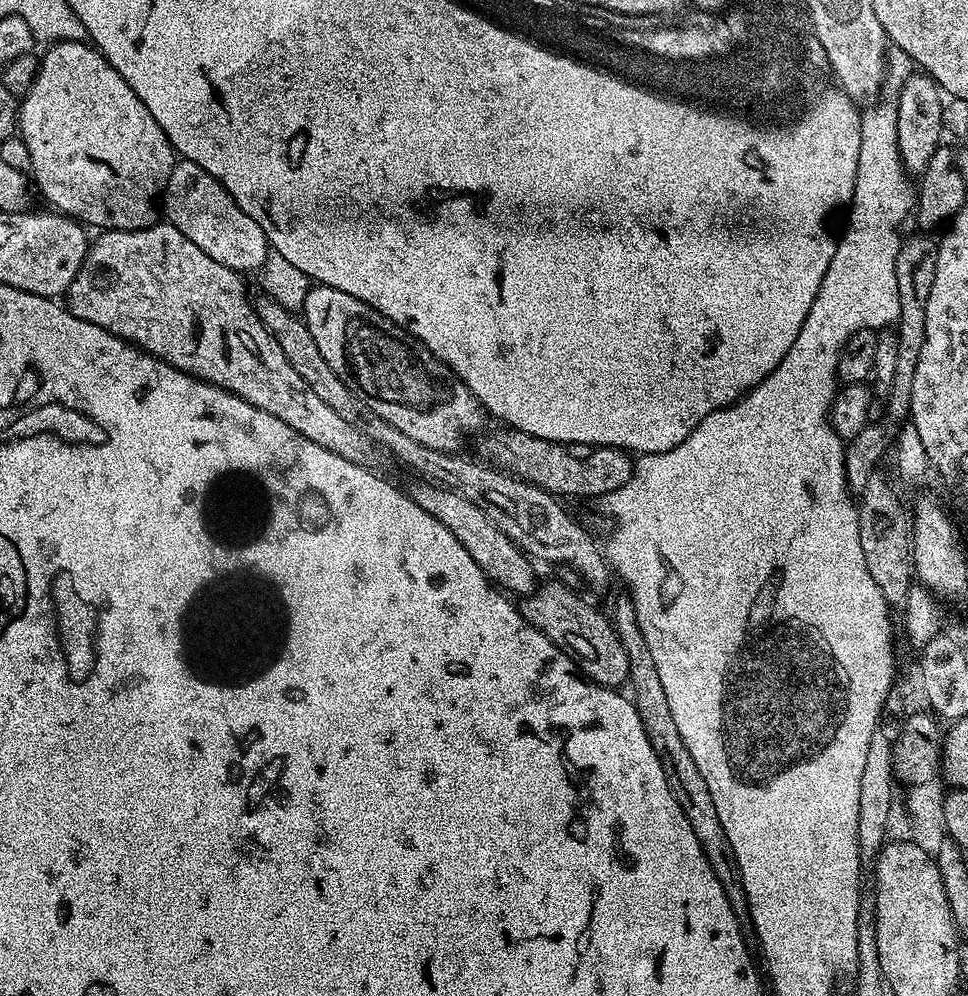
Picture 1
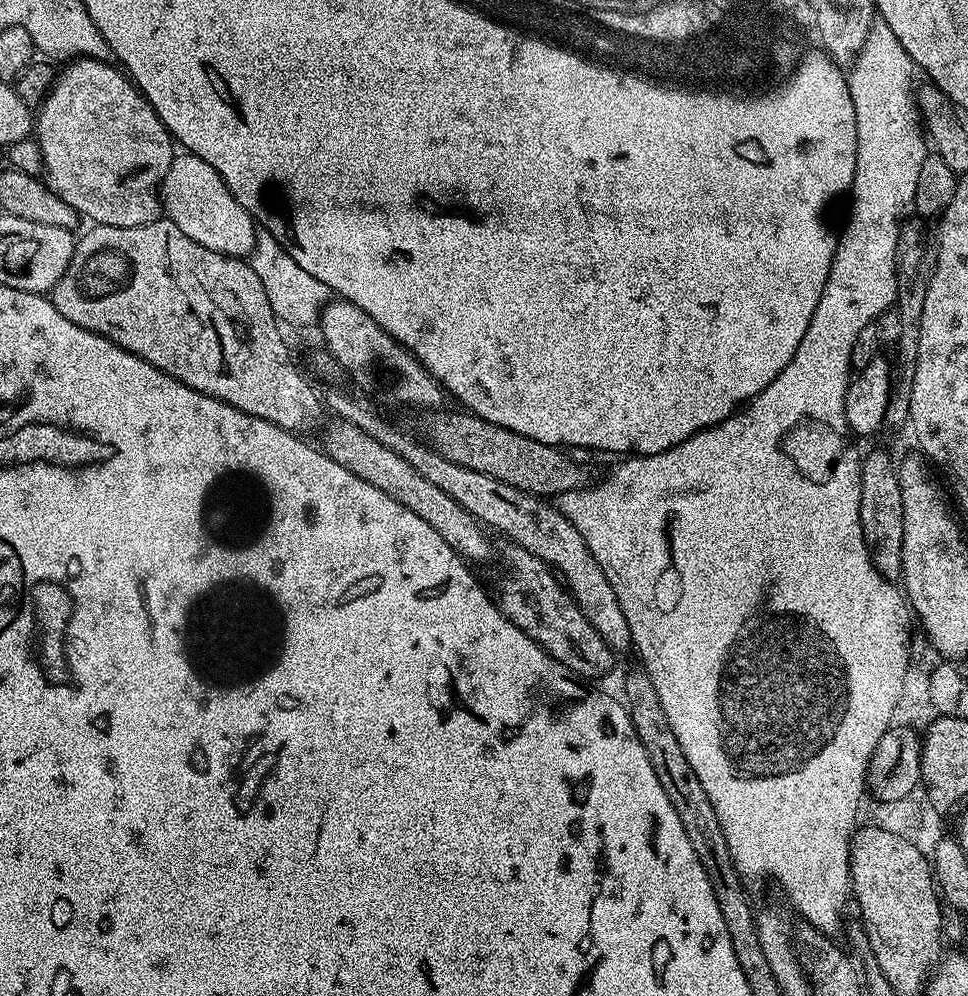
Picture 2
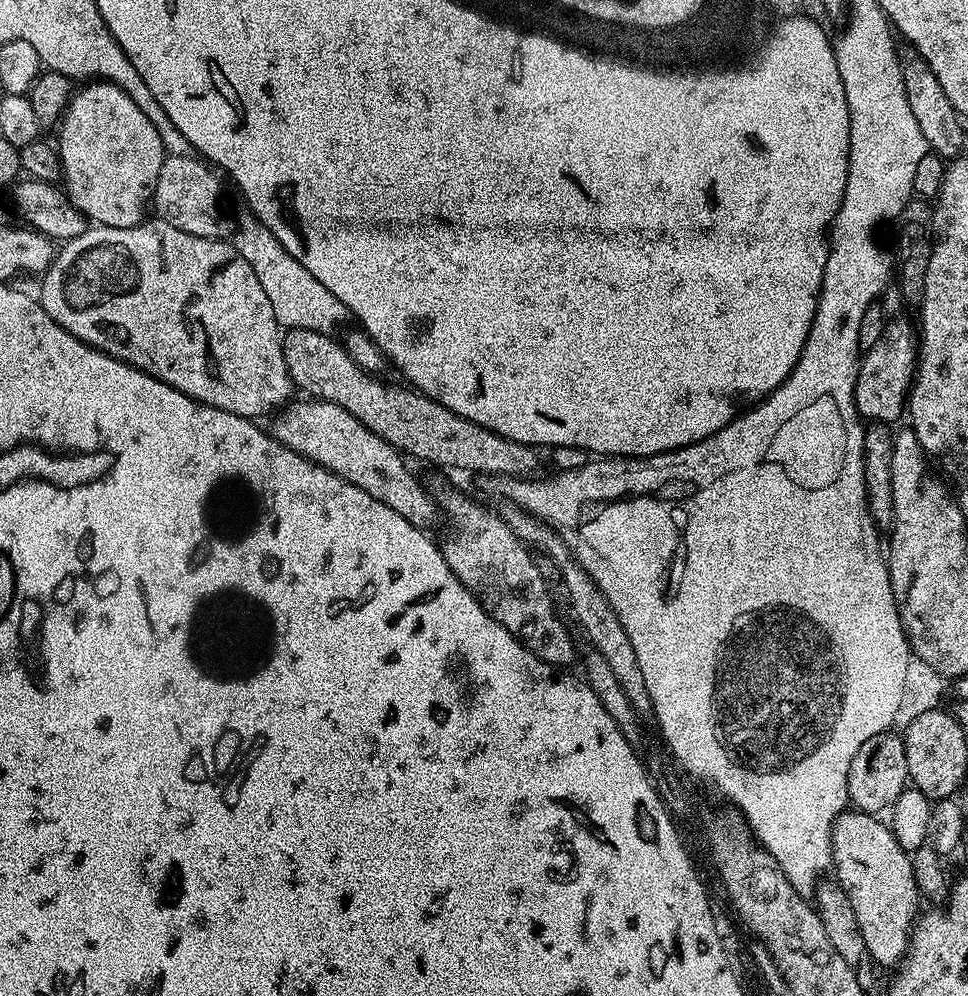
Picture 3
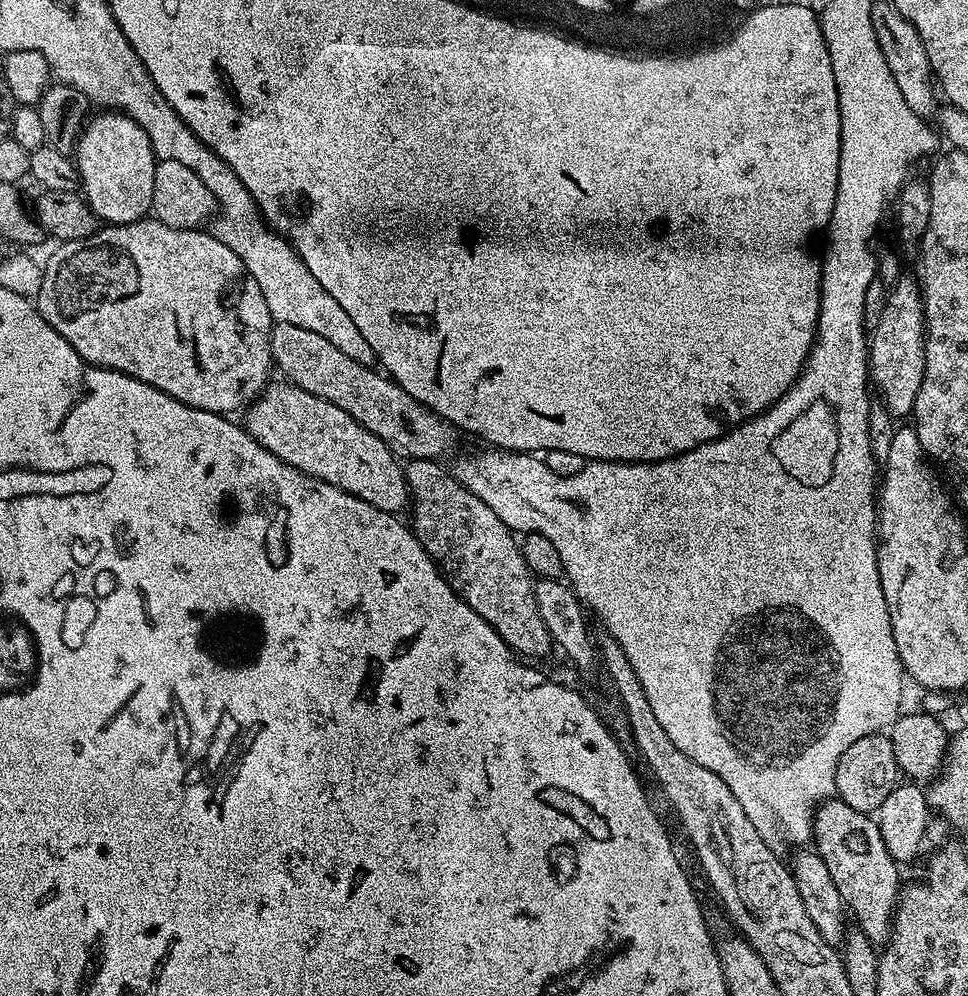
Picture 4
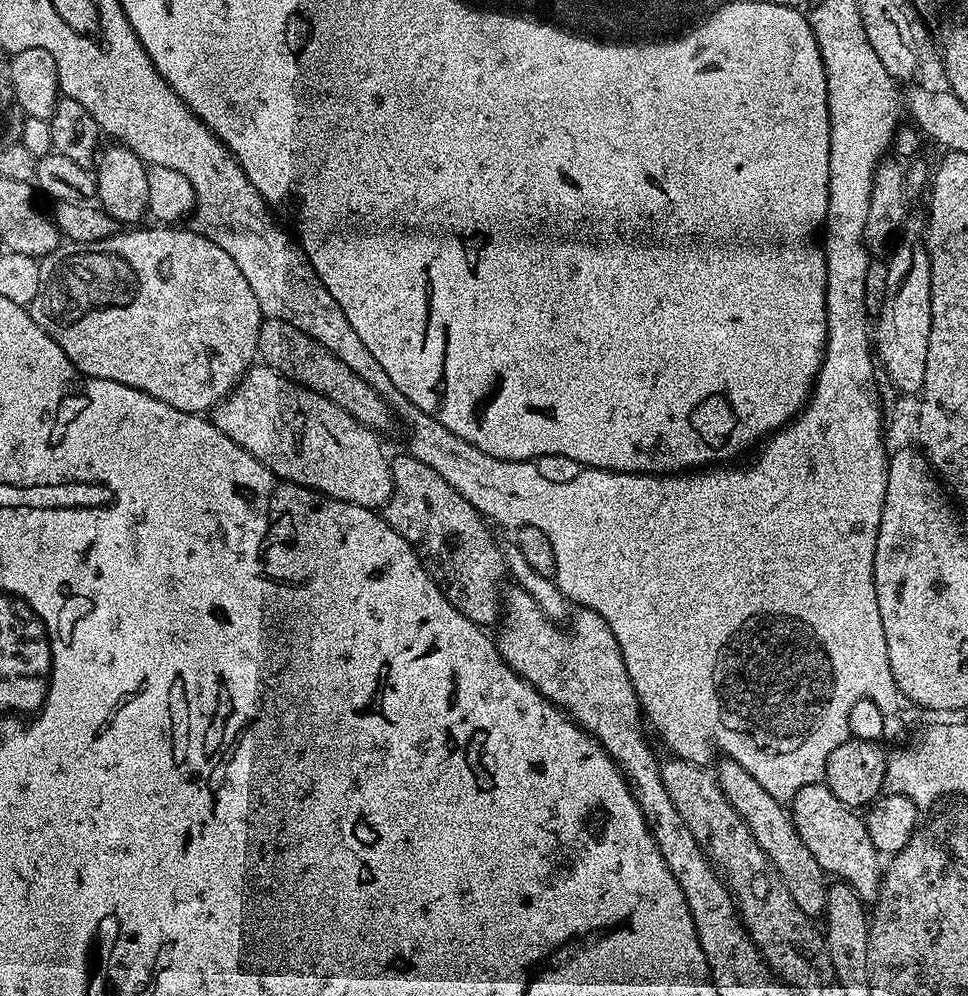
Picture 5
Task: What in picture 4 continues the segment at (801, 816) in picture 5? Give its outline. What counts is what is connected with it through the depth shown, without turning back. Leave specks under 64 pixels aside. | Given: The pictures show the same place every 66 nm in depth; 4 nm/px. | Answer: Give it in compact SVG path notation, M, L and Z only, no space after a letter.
M829 798L815 809L812 817L814 850L826 862L830 878L838 886L845 909L856 915L855 927L876 946L883 945L892 931L892 913L900 895L902 879L898 863L883 844L875 819L867 812L854 810L838 798Z

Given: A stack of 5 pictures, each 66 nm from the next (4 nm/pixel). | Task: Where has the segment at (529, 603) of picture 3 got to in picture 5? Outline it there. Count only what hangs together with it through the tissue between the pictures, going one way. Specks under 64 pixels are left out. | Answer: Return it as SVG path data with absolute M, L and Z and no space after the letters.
M403 454L391 461L392 470L392 493L387 504L382 509L382 515L386 523L394 529L416 551L420 559L420 565L430 574L430 578L440 587L442 594L466 618L470 618L475 624L481 626L495 625L502 616L502 588L500 583L506 580L504 563L504 549L492 537L492 532L487 528L485 517L481 516L446 478L438 474L426 462L418 462L410 454Z

